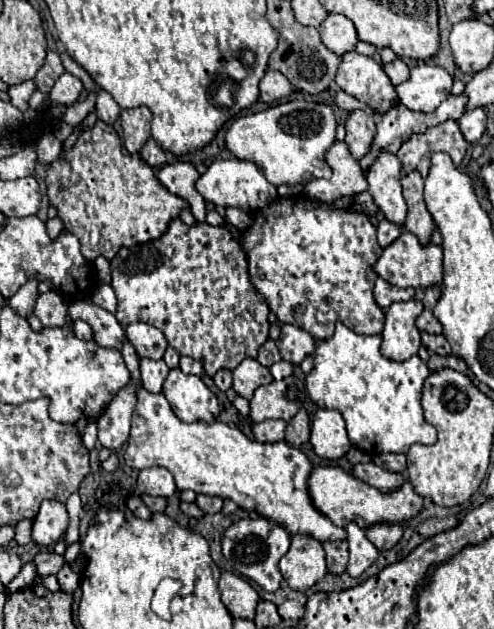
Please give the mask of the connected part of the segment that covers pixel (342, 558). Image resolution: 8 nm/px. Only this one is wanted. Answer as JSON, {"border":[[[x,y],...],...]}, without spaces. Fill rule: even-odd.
{"border":[[[328,541],[324,543],[328,571],[332,575],[342,575],[348,565],[348,543],[346,541]]]}

